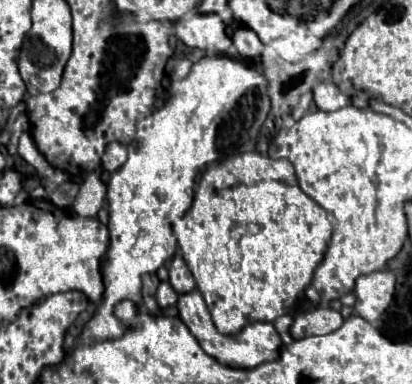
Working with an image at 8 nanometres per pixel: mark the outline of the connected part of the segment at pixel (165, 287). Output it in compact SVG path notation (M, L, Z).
M161 283L157 293L155 293L155 299L159 303L159 307L171 307L171 305L177 305L177 299L179 299L179 293L169 285L169 283Z

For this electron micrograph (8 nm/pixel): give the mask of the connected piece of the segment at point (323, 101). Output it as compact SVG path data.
M321 81L315 87L313 87L313 99L315 99L315 105L319 111L323 111L323 109L335 109L337 111L339 107L345 107L351 103L351 99L347 95L343 95L339 91L339 87L331 81Z

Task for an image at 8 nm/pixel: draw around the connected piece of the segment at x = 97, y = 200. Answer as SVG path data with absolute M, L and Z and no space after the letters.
M91 171L85 177L85 181L81 183L77 197L73 199L73 209L83 217L97 217L97 213L103 205L107 185L99 177L101 177L99 171Z

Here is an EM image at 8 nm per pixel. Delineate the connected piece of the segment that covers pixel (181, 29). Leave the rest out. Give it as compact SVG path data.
M189 13L173 25L173 35L189 49L201 49L205 53L223 53L231 47L225 23L217 15Z

